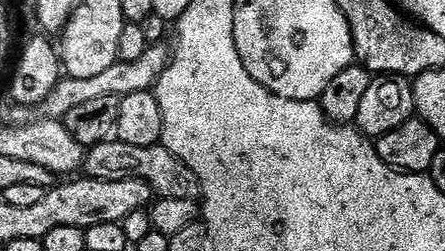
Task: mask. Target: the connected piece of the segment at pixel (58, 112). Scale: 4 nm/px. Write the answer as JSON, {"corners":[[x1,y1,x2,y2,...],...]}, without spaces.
{"corners":[[165,41,156,42,149,46,136,60,127,62,118,61,112,64,112,68,107,68,105,72,100,72,97,76,87,76,84,80,61,77,58,79,56,88,48,92,46,99,40,104,41,113,45,117,60,120,68,116,68,112,91,100,97,100,104,96,116,96,122,99,124,96,132,96,132,92,153,91,157,86,160,76,164,74,170,63,172,53,171,47]]}

